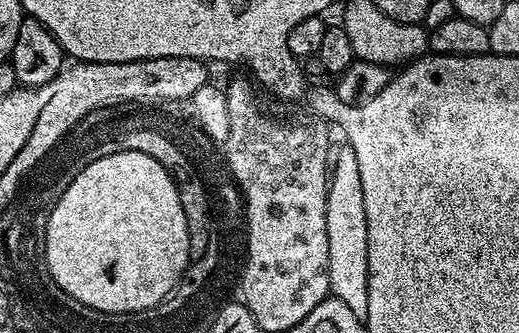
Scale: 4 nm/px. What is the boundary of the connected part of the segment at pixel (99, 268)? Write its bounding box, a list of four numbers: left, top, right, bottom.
[47,152,190,314]

